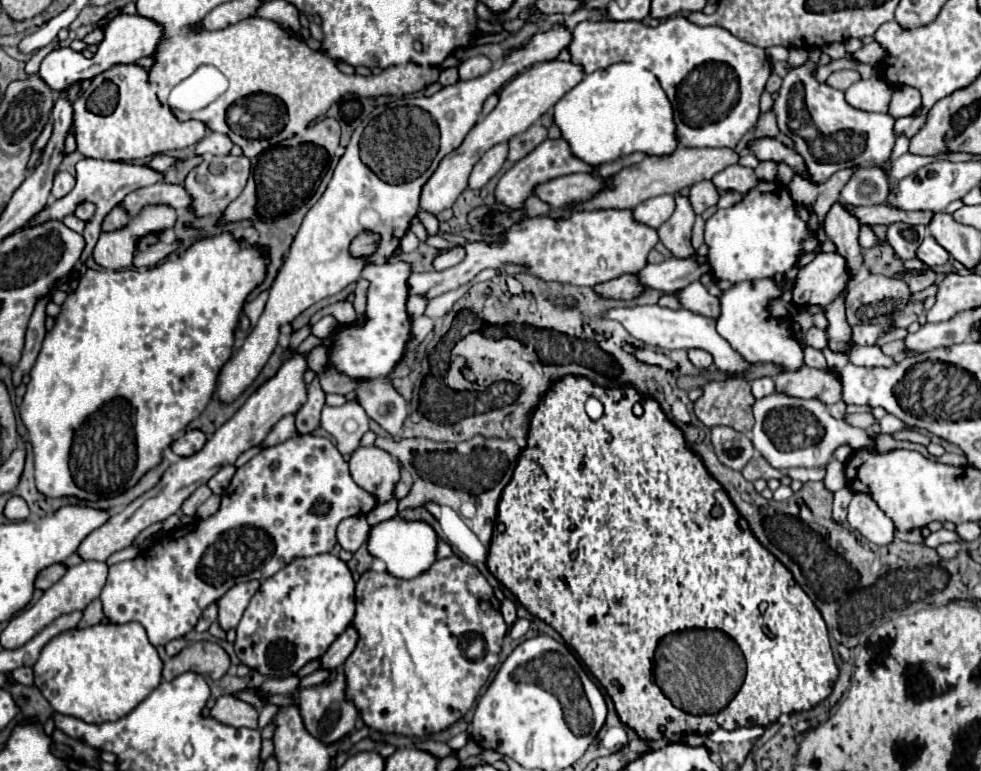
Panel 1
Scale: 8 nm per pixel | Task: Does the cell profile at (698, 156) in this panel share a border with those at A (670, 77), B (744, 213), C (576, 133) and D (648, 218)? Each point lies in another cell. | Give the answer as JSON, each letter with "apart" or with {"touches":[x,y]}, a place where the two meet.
{"A":{"touches":[706,146]},"B":"apart","C":{"touches":[664,153]},"D":{"touches":[652,197]}}

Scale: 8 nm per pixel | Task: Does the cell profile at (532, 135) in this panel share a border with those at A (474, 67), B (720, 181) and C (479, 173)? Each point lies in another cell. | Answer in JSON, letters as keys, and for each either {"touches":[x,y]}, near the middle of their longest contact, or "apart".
{"A":"apart","B":"apart","C":{"touches":[508,150]}}

